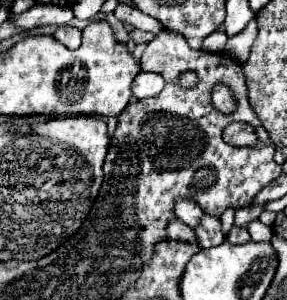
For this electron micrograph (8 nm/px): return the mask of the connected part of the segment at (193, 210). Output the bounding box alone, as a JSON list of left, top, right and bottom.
[176,201,202,229]

